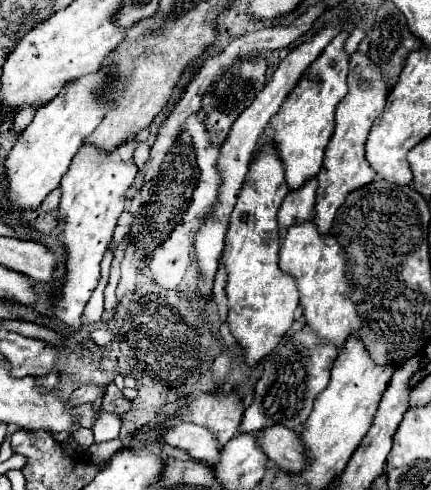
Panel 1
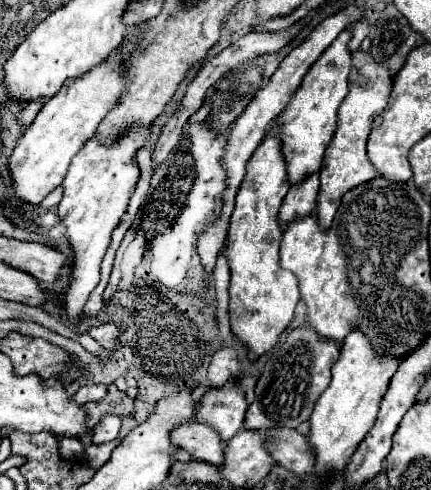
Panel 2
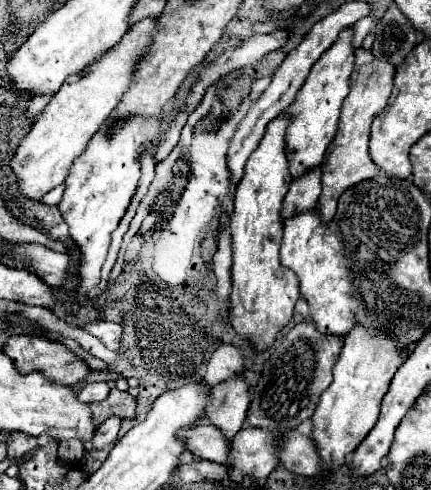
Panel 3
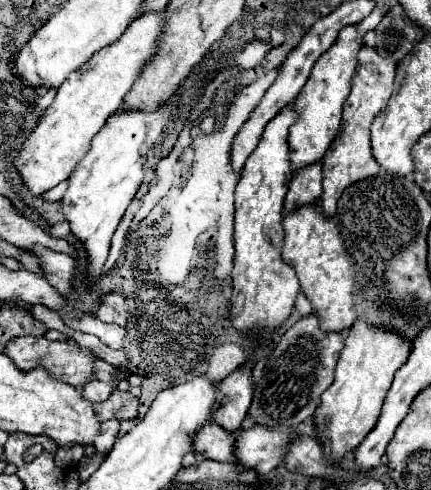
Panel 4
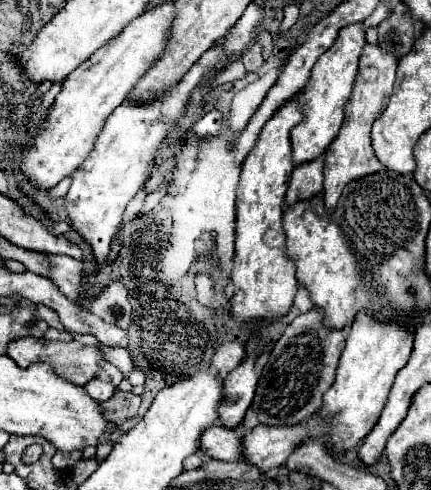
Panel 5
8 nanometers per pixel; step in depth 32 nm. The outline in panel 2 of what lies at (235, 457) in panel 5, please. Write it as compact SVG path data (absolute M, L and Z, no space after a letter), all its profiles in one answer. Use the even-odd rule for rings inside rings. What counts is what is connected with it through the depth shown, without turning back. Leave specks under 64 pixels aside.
M198 422L184 424L184 428L176 428L174 440L176 444L180 444L180 448L188 450L196 460L204 460L210 464L224 462L226 442L208 424L198 424Z

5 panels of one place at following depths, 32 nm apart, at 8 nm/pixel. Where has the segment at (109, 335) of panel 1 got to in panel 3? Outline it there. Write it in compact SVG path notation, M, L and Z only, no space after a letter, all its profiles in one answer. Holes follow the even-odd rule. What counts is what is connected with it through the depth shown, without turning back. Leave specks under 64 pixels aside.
M94 320L94 322L86 322L82 326L84 332L88 334L94 334L96 338L100 338L102 344L106 344L110 350L120 350L122 346L122 332L124 328L120 324L114 324L114 322L102 322L102 320Z

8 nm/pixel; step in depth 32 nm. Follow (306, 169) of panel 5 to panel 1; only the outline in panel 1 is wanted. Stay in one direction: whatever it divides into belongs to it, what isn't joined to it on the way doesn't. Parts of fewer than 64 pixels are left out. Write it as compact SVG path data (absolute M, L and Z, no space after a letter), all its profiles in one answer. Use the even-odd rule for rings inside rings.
M312 176L300 188L288 192L288 196L284 198L284 202L280 206L280 212L278 212L278 226L280 226L282 232L292 222L312 218L314 204L316 204L316 188L318 188L318 178Z

